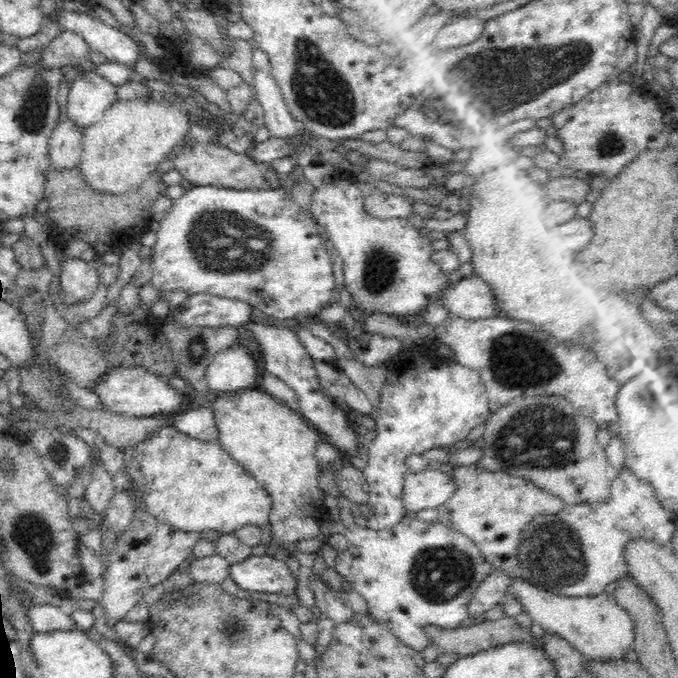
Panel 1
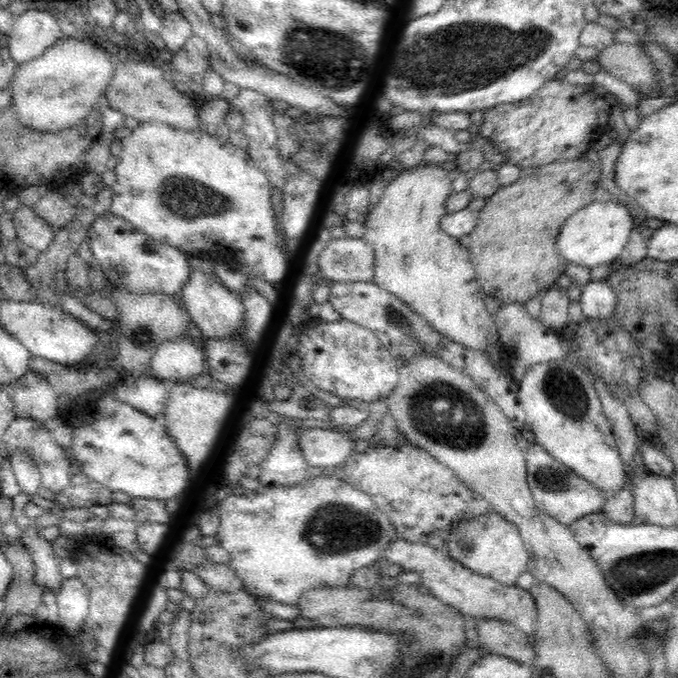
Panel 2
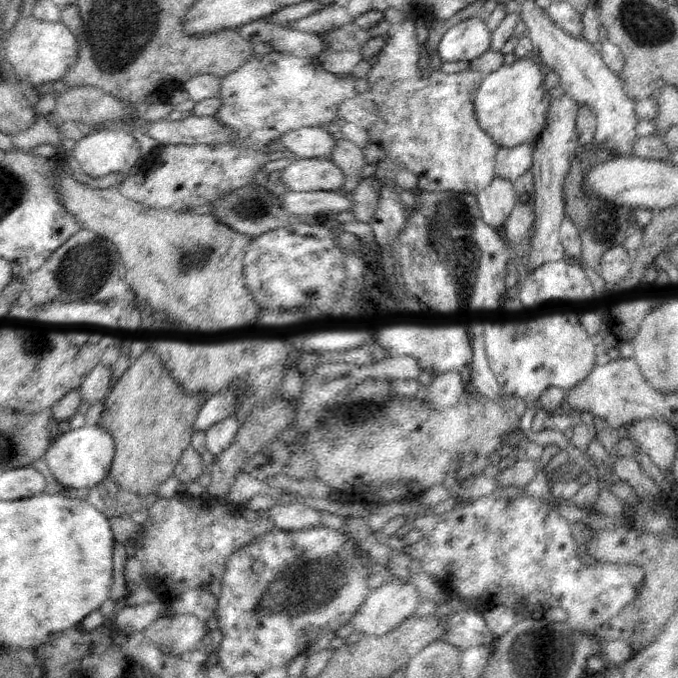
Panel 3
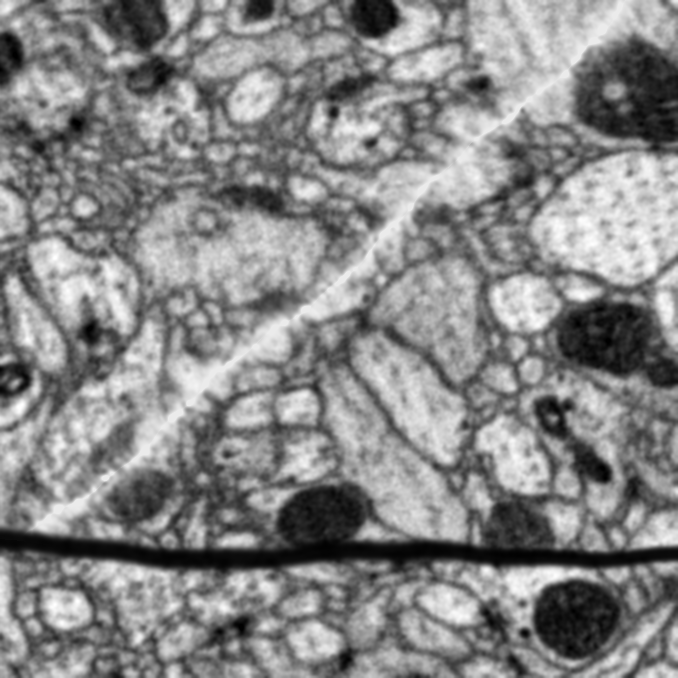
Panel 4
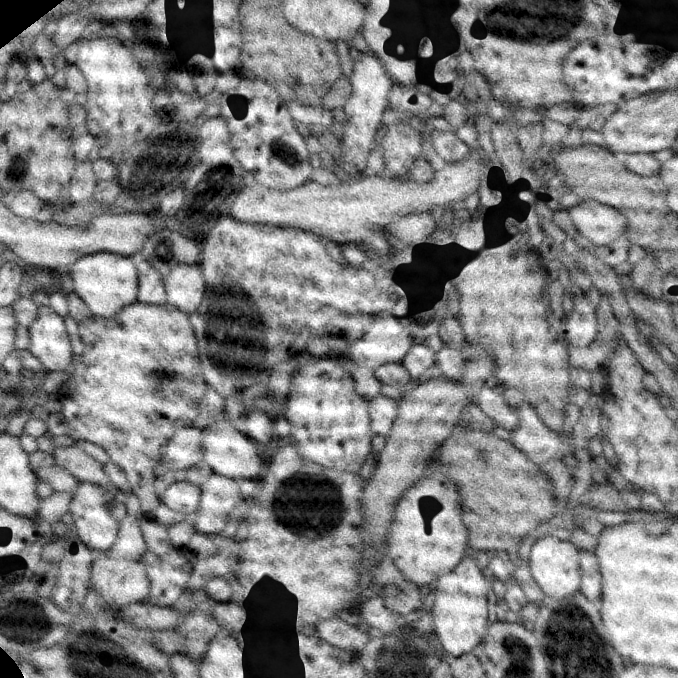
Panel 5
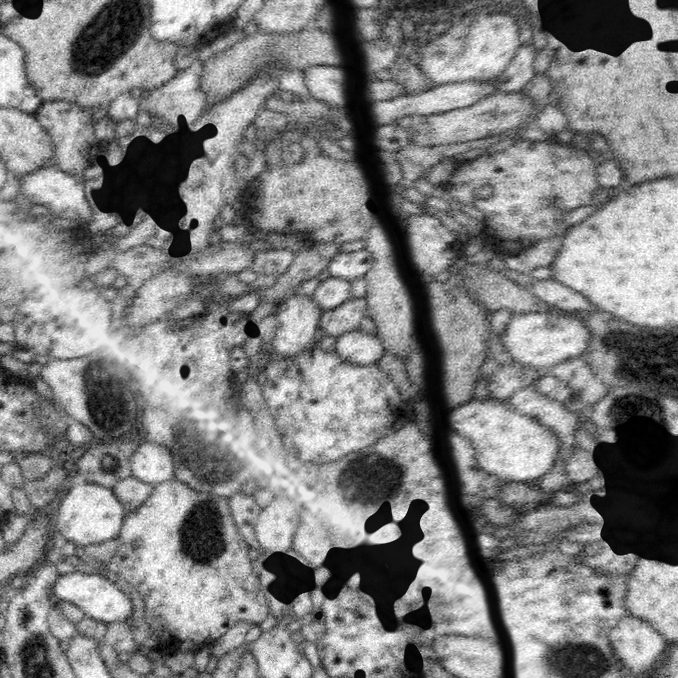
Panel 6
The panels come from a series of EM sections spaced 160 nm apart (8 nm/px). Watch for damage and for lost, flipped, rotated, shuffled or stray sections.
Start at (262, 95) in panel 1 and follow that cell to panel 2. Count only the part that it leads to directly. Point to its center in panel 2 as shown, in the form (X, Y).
(253, 105)

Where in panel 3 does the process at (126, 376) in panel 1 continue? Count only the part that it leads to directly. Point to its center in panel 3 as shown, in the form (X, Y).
(626, 182)

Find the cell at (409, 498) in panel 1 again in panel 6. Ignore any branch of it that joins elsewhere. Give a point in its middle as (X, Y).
(275, 527)

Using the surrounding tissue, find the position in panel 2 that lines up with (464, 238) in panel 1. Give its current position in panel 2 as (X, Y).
(368, 204)

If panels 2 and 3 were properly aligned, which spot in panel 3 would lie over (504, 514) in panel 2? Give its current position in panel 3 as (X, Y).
(123, 205)

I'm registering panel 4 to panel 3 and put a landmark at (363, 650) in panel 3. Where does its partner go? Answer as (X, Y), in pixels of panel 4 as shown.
(304, 46)

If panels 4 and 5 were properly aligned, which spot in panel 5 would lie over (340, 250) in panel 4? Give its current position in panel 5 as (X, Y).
(555, 390)

